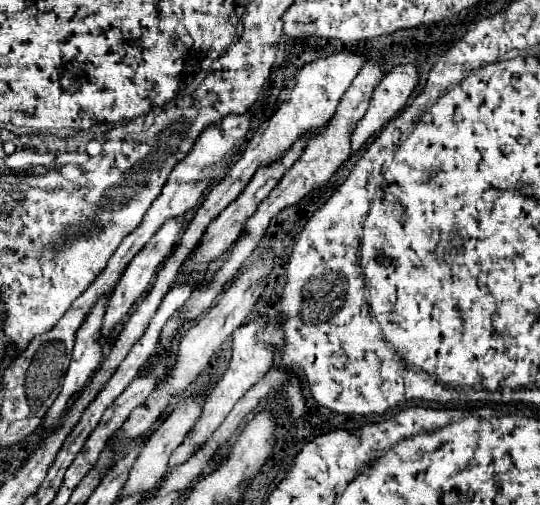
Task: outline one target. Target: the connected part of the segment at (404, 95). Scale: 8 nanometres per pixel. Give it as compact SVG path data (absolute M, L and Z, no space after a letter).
M413 64L395 66L391 72L387 72L385 80L381 80L381 84L375 88L373 102L367 114L357 122L351 134L349 156L359 154L365 142L375 132L379 132L389 120L393 120L399 110L405 108L415 84L417 84L417 68Z

